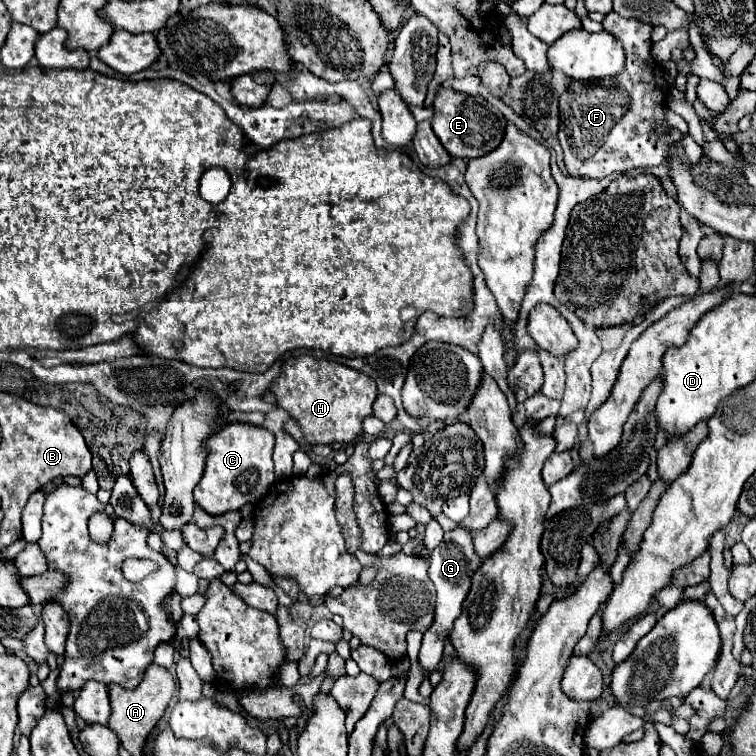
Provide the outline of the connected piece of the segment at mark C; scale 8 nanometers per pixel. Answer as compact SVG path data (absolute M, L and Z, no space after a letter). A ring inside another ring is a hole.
M227 423L217 433L209 435L203 445L207 451L207 465L193 491L197 505L209 515L223 515L227 511L237 511L251 501L259 501L275 483L271 459L273 443L275 437L271 431L249 423Z

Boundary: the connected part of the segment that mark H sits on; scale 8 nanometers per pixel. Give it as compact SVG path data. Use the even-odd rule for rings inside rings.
M301 355L283 363L281 375L271 385L271 393L277 397L277 405L299 423L307 445L331 445L333 441L351 443L361 435L363 419L373 415L371 405L377 397L377 387L369 375L347 365Z

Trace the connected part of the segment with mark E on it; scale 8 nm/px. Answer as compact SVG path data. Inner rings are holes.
M439 87L435 101L433 101L433 111L435 111L435 115L431 119L433 131L435 131L437 139L441 141L441 145L453 157L463 157L463 159L481 157L481 155L493 151L505 135L505 125L507 125L505 117L501 115L501 111L497 107L487 103L479 95L465 95L455 89Z

